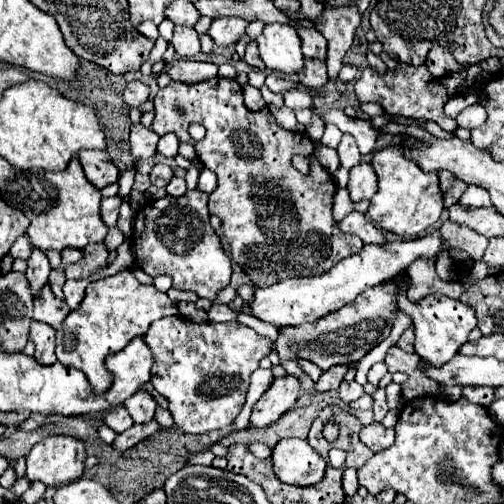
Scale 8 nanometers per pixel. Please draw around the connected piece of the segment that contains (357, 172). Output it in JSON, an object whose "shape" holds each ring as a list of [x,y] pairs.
{"shape":[[[359,163],[351,169],[347,191],[351,195],[351,201],[371,199],[377,193],[377,177],[369,163]]]}

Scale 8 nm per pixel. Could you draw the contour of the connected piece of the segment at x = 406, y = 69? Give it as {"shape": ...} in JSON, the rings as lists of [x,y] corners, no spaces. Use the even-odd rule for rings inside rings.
{"shape":[[[399,65],[397,69],[387,69],[383,75],[377,73],[375,69],[367,67],[363,69],[361,77],[355,81],[355,95],[359,101],[371,101],[383,107],[385,113],[389,115],[403,115],[403,117],[413,117],[413,119],[429,119],[434,121],[443,130],[454,132],[457,123],[454,119],[445,115],[443,107],[449,101],[447,89],[443,85],[433,85],[435,77],[431,75],[427,65]],[[377,85],[399,85],[399,89],[377,89]]]}

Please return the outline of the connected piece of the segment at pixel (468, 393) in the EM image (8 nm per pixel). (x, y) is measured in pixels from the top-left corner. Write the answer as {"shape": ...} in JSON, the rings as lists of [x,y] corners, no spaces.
{"shape":[[[463,387],[463,397],[475,405],[483,405],[489,407],[493,401],[495,389],[491,387]]]}

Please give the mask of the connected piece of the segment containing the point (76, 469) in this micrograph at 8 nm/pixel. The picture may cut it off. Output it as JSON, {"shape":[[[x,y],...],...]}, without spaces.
{"shape":[[[45,437],[39,441],[31,453],[27,455],[27,479],[29,481],[43,481],[45,485],[65,485],[71,481],[77,481],[83,475],[85,469],[85,445],[77,437]]]}

